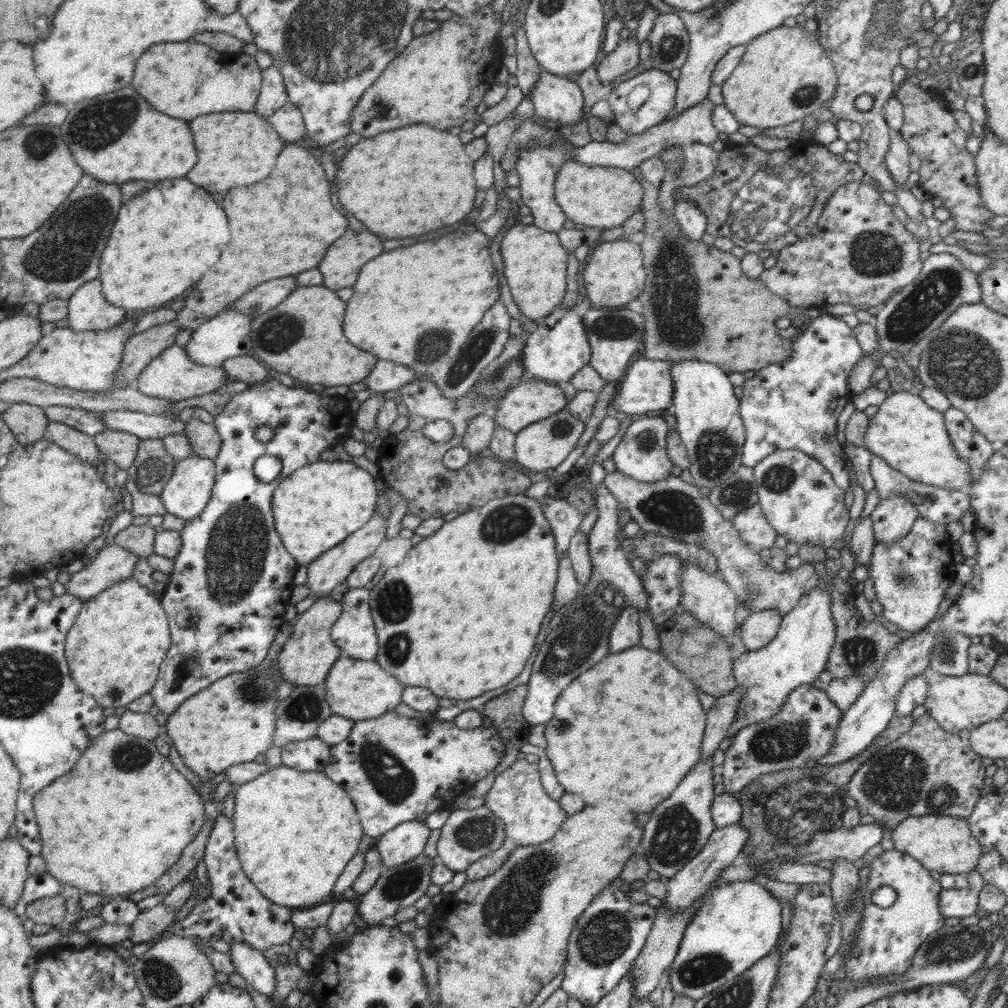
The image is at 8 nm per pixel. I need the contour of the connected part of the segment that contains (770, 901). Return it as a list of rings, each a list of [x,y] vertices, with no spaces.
[[[754,879],[735,880],[715,888],[694,913],[684,929],[674,962],[670,966],[668,977],[671,990],[675,995],[681,994],[698,1000],[722,986],[724,982],[747,971],[758,960],[768,955],[782,934],[782,904],[778,897],[772,895],[763,881]]]

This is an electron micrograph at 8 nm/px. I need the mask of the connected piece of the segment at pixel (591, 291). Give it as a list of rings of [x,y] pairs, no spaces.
[[[603,239],[592,246],[584,268],[585,289],[594,308],[624,307],[644,291],[646,270],[639,239]]]

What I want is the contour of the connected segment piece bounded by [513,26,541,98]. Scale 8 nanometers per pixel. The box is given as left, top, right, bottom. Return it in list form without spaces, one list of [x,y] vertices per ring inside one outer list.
[[[520,26],[518,29],[515,29],[513,34],[514,40],[516,40],[516,58],[517,58],[517,70],[514,73],[514,76],[517,76],[516,84],[522,89],[524,97],[530,98],[530,91],[532,87],[538,81],[540,77],[541,67],[538,64],[530,47],[528,41],[526,40],[526,33],[524,33],[524,27]]]

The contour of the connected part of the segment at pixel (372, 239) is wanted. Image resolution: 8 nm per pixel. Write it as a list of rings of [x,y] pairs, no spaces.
[[[334,187],[330,190],[331,202],[338,211],[348,218],[350,226],[348,226],[348,230],[344,232],[344,236],[340,236],[340,240],[336,240],[336,244],[332,244],[332,248],[328,248],[324,260],[322,260],[320,266],[318,266],[318,271],[322,272],[322,285],[337,291],[341,288],[354,286],[362,264],[366,264],[368,260],[372,260],[372,258],[376,258],[378,254],[382,254],[384,248],[382,248],[382,240],[380,240],[376,234],[372,234],[370,230],[366,230],[366,226],[360,224],[360,220],[356,220],[351,212],[348,212],[348,210],[345,210],[341,206],[340,202],[338,202],[338,190],[335,189]]]

